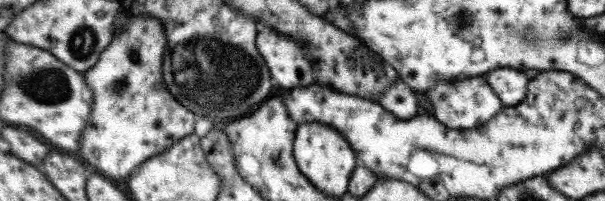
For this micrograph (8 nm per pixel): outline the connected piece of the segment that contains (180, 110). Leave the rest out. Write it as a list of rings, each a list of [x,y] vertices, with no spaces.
[[[127,16],[123,31],[114,34],[111,42],[100,52],[94,65],[83,74],[88,89],[92,92],[92,111],[86,129],[79,137],[78,155],[96,171],[110,179],[128,177],[138,166],[185,135],[193,133],[195,114],[180,105],[162,85],[161,63],[166,49],[166,38],[161,23],[148,16]]]

